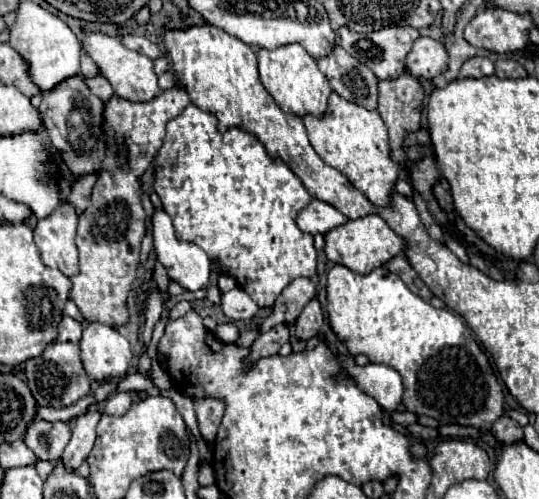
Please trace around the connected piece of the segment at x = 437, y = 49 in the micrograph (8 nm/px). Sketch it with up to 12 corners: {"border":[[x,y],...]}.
{"border":[[419,37],[405,67],[415,77],[433,79],[447,67],[441,41]]}

